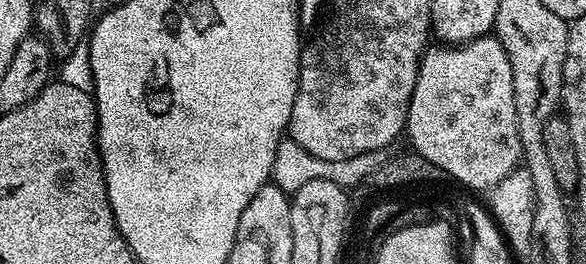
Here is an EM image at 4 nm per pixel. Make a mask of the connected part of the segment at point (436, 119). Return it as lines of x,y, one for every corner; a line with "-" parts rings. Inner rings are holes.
494,36
475,38
473,42
461,42
459,44
432,44
425,49
424,55
420,58
418,68
418,80
414,80
414,94
410,96
410,108
408,109
408,125
406,127
406,138
412,141
411,149
422,155
430,164
440,169
441,175
453,178
472,190
491,191
506,176
521,165
524,149
520,139
520,125
518,124
518,108
514,104
514,72
510,72
510,56
506,56
506,48
502,48
500,41

